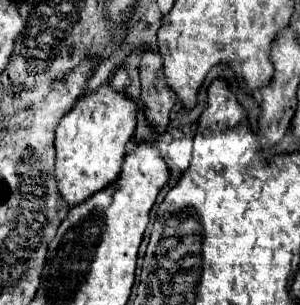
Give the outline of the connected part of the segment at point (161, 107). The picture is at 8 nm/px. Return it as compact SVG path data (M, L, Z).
M145 48L139 64L141 100L145 104L147 120L163 132L169 124L169 114L175 104L175 92L167 86L163 74L163 58L157 50Z

